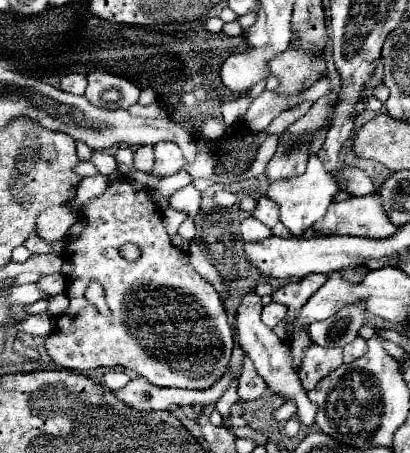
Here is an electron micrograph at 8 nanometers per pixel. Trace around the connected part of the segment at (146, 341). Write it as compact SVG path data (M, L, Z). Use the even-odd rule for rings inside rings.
M125 182L111 184L103 192L103 196L87 206L85 220L87 228L83 230L83 234L75 242L67 244L69 260L75 264L69 282L65 280L71 304L57 318L57 326L45 344L55 366L71 370L117 366L147 378L155 386L165 388L205 390L213 386L225 374L233 350L227 314L219 300L219 294L191 266L189 254L171 244L163 228L161 212L153 206L149 194L145 190L135 190ZM127 242L137 244L141 252L141 256L133 262L121 256L121 246ZM91 282L99 282L103 286L105 302L111 310L111 316L103 316L95 304L85 300L83 294Z

